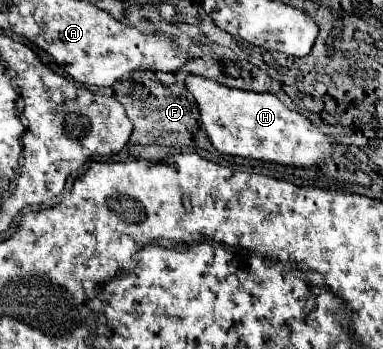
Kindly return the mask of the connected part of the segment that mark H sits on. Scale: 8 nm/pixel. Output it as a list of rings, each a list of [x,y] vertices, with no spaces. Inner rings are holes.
[[[188,76],[186,86],[198,102],[202,124],[212,146],[218,152],[276,162],[290,168],[314,168],[334,158],[334,146],[328,136],[304,114],[286,108],[274,94],[256,94],[248,90],[226,88],[214,80]]]

